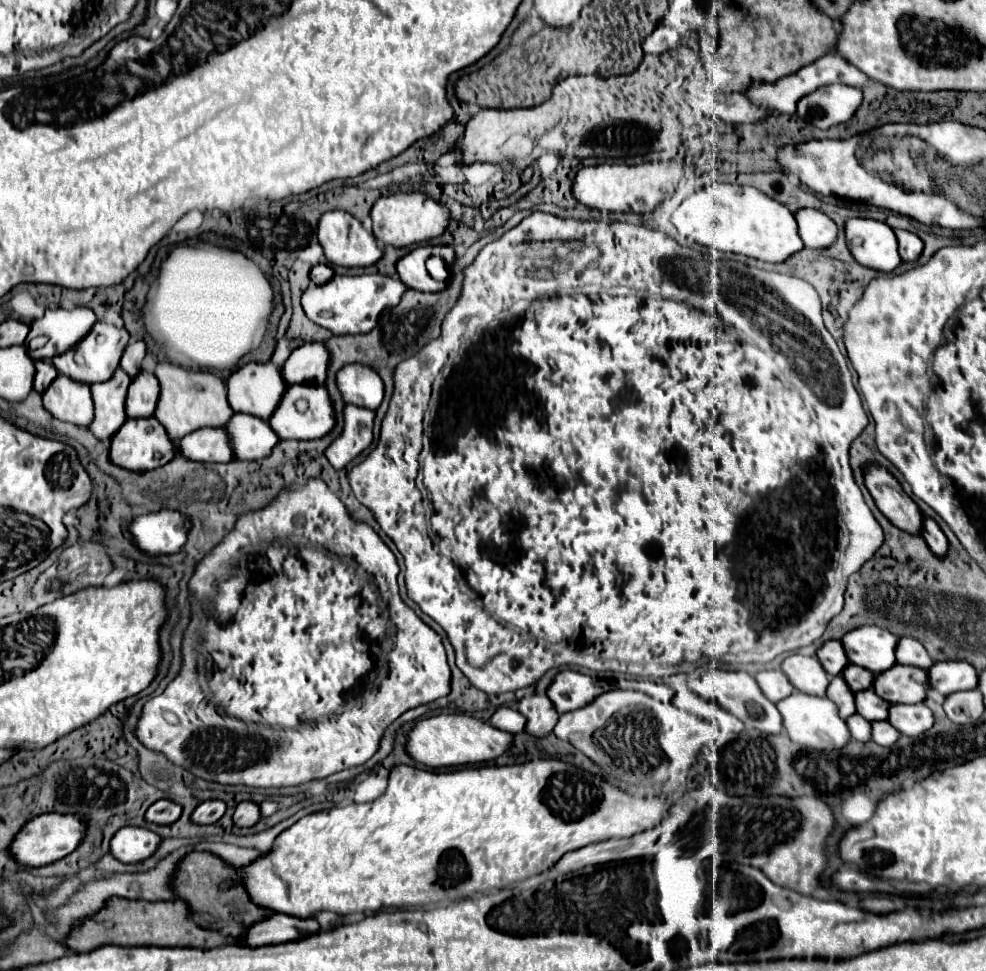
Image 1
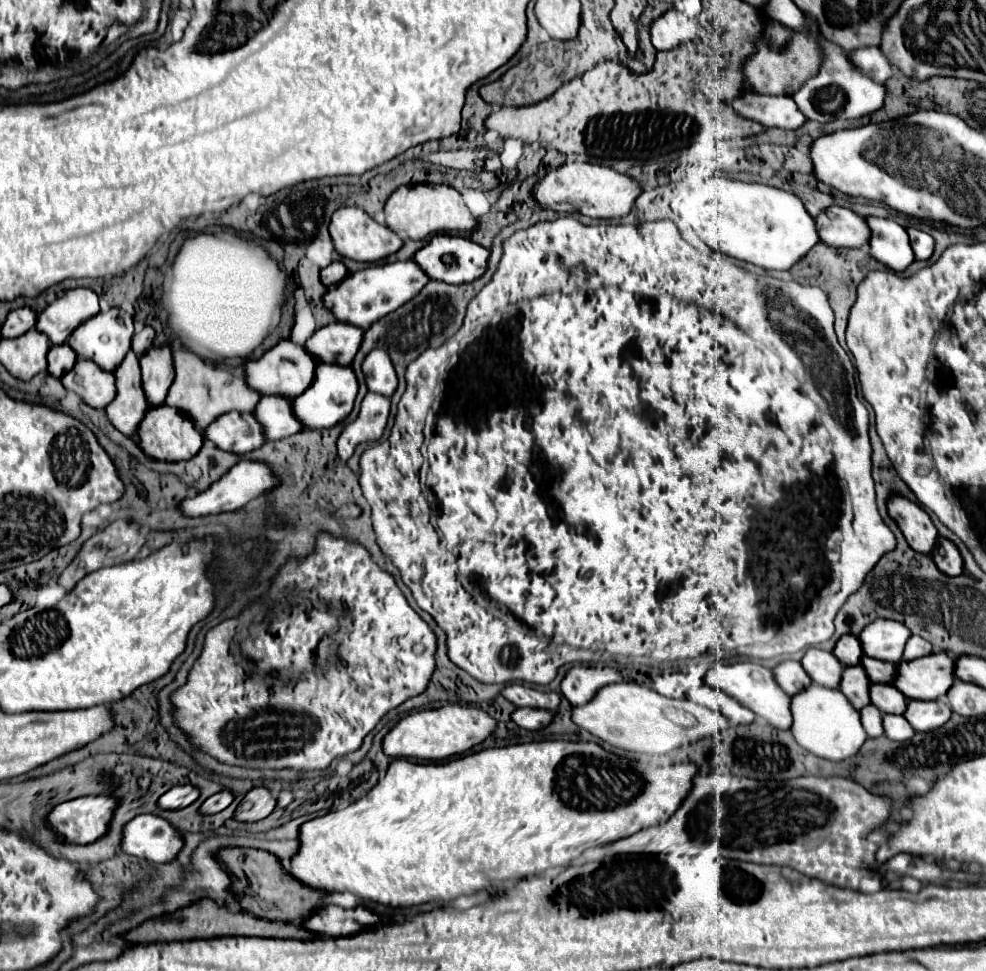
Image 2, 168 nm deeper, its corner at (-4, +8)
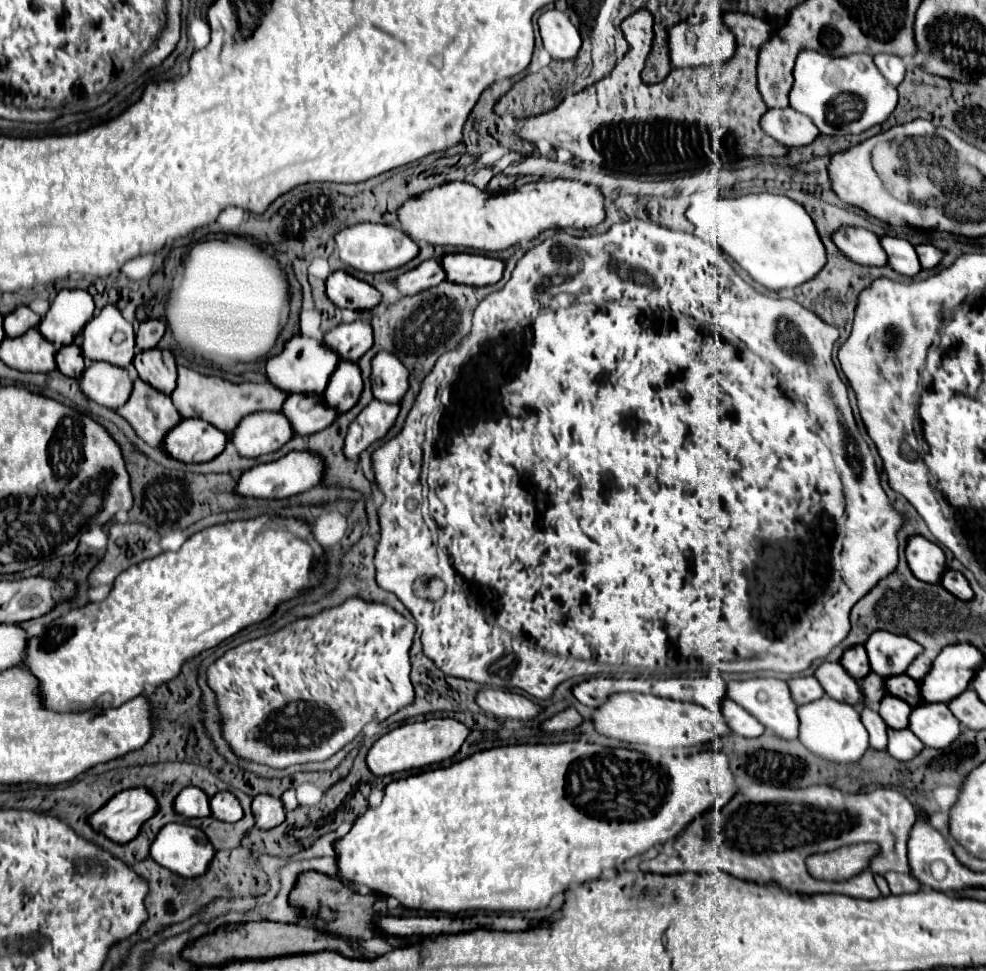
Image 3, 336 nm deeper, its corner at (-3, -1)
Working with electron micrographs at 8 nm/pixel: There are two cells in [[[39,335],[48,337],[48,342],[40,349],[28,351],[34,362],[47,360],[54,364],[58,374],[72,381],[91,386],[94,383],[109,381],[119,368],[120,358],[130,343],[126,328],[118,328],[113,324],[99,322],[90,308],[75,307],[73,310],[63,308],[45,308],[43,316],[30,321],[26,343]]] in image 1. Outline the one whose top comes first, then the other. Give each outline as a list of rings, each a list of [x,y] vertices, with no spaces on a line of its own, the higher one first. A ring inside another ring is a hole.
[[[75,307],[73,310],[63,308],[45,308],[43,316],[30,321],[26,343],[39,335],[48,337],[48,342],[40,349],[28,351],[34,362],[50,361],[58,355],[75,347],[81,339],[85,339],[98,318],[90,308]]]
[[[97,321],[93,324],[92,330],[88,332],[85,339],[81,339],[75,347],[69,348],[68,351],[52,358],[50,362],[54,364],[54,368],[58,370],[58,374],[62,374],[72,381],[84,383],[91,386],[94,383],[102,383],[109,381],[112,375],[119,368],[120,358],[130,343],[129,333],[126,328],[118,328],[113,324]]]

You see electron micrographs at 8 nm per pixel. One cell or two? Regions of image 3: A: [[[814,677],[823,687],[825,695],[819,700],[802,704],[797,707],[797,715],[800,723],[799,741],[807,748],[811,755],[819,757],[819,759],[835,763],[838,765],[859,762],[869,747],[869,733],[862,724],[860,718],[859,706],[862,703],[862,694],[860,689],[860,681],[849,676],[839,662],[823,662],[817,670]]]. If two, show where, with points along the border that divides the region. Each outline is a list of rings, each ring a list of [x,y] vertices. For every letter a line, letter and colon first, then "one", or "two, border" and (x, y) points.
A: two, border (825, 695), (842, 701), (858, 706)

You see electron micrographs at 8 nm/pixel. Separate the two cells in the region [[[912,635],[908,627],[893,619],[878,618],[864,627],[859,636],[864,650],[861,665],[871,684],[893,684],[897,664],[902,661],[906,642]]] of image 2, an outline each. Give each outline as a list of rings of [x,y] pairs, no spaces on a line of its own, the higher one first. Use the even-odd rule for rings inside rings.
[[[878,618],[864,627],[859,639],[864,656],[899,664],[906,642],[912,635],[912,631],[909,631],[904,624],[893,619]]]
[[[862,656],[861,665],[868,674],[871,684],[893,684],[895,681],[897,664]]]

